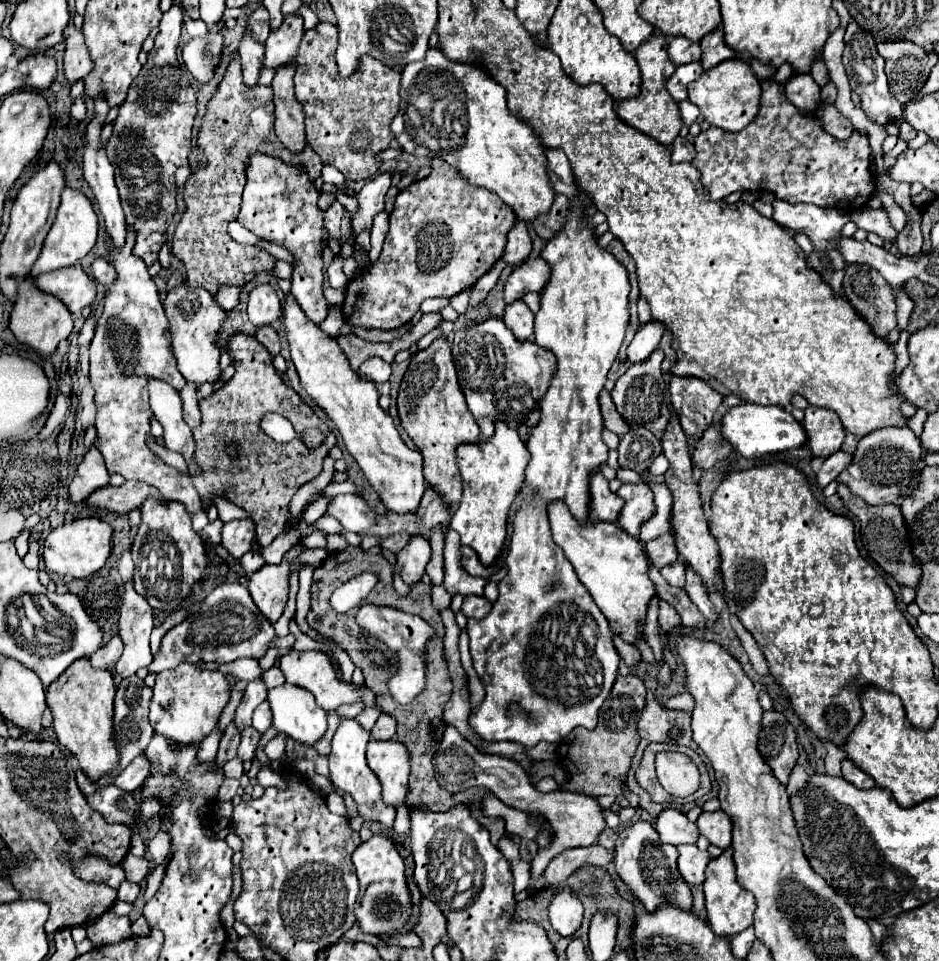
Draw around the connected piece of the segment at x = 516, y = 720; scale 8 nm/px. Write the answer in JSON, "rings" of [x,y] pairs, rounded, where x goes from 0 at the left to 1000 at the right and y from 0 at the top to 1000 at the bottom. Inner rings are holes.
{"rings":[[[619,200],[619,206],[610,206],[608,208],[608,216],[606,216],[606,231],[602,235],[602,239],[597,239],[591,248],[587,248],[583,252],[583,256],[578,258],[576,266],[587,275],[589,283],[587,283],[587,291],[585,296],[580,298],[580,302],[576,304],[576,320],[574,325],[570,327],[570,358],[589,366],[591,373],[593,373],[593,389],[589,391],[589,398],[583,406],[583,410],[578,412],[578,416],[574,418],[574,425],[576,425],[576,435],[574,435],[574,441],[568,445],[563,458],[561,458],[561,468],[565,472],[565,479],[561,483],[561,489],[559,489],[559,497],[557,497],[557,506],[553,510],[553,518],[548,522],[548,535],[546,535],[546,554],[544,554],[544,564],[542,564],[542,576],[538,581],[538,587],[540,587],[540,599],[531,606],[531,622],[529,626],[525,629],[523,637],[514,643],[514,645],[499,645],[497,649],[497,660],[499,660],[499,674],[502,674],[502,685],[504,685],[504,695],[508,699],[508,703],[512,706],[514,714],[517,714],[517,726],[514,730],[499,743],[499,753],[502,758],[508,762],[508,766],[517,772],[534,772],[534,770],[542,770],[542,772],[553,772],[561,778],[565,776],[572,776],[572,772],[576,770],[583,770],[583,772],[595,772],[600,770],[610,758],[614,755],[621,755],[621,758],[627,758],[627,760],[634,760],[636,755],[636,745],[638,745],[638,737],[640,733],[644,730],[644,726],[649,724],[651,720],[651,714],[657,706],[657,697],[659,697],[659,681],[655,676],[655,670],[653,670],[653,658],[649,656],[649,647],[644,647],[644,641],[640,639],[640,635],[636,633],[636,629],[632,626],[629,618],[625,616],[625,612],[619,608],[619,604],[614,601],[610,589],[606,589],[606,583],[602,581],[600,572],[589,564],[587,560],[587,549],[585,549],[585,537],[583,537],[583,527],[591,520],[600,520],[606,529],[606,533],[612,537],[612,541],[617,545],[623,545],[625,539],[627,539],[627,527],[629,527],[629,512],[627,512],[627,497],[638,491],[640,483],[646,481],[646,470],[649,466],[644,464],[644,460],[640,458],[640,450],[642,450],[642,435],[640,435],[640,427],[638,427],[638,408],[642,406],[644,402],[644,391],[646,391],[646,385],[651,383],[651,379],[655,377],[657,373],[657,366],[659,366],[659,360],[663,356],[663,350],[666,350],[666,341],[670,337],[670,289],[668,289],[668,281],[661,273],[655,271],[653,264],[649,264],[646,260],[638,258],[636,256],[636,246],[634,246],[634,239],[625,237],[625,227],[627,227],[627,214],[629,214],[629,208]],[[544,733],[551,733],[555,737],[555,741],[559,743],[542,743],[542,735]]]}

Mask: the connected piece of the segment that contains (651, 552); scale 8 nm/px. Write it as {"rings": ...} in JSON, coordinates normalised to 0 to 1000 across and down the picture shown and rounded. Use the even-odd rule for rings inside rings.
{"rings":[[[710,554],[710,556],[704,556],[698,562],[691,562],[687,566],[687,576],[693,583],[693,587],[700,589],[700,591],[706,591],[712,585],[719,585],[723,581],[723,576],[719,572],[719,560],[717,560],[717,556]]]}

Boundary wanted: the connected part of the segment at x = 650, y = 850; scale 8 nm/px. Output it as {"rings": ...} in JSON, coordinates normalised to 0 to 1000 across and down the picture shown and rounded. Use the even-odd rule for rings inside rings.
{"rings":[[[676,855],[674,860],[668,860],[659,866],[657,872],[657,882],[655,882],[655,907],[661,914],[661,918],[666,918],[666,922],[670,924],[670,928],[687,943],[689,949],[698,949],[704,941],[721,941],[719,939],[719,920],[723,920],[723,905],[721,905],[721,882],[717,880],[708,880],[702,874],[700,864],[689,857],[689,855]],[[719,899],[719,901],[717,901]],[[698,903],[708,903],[712,914],[710,918],[695,918],[693,909]]]}

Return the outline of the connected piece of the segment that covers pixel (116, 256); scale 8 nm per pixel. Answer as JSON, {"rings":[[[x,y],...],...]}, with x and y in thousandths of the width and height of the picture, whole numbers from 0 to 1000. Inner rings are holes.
{"rings":[[[135,237],[135,252],[129,260],[120,260],[118,256],[118,277],[125,281],[125,293],[116,298],[112,308],[110,327],[103,335],[101,350],[95,360],[95,385],[97,385],[97,402],[101,406],[101,422],[103,422],[103,458],[105,470],[112,477],[114,489],[118,493],[129,493],[133,499],[150,499],[167,506],[176,518],[184,518],[208,535],[214,529],[214,518],[203,502],[203,495],[193,493],[191,489],[178,485],[165,470],[159,468],[157,456],[161,454],[161,422],[159,422],[159,406],[157,400],[161,393],[174,395],[182,400],[188,408],[197,402],[197,393],[188,385],[186,370],[182,366],[180,339],[174,325],[174,316],[169,314],[169,304],[165,293],[161,291],[154,273],[142,264],[142,239]],[[157,414],[157,439],[152,439],[152,425]]]}

